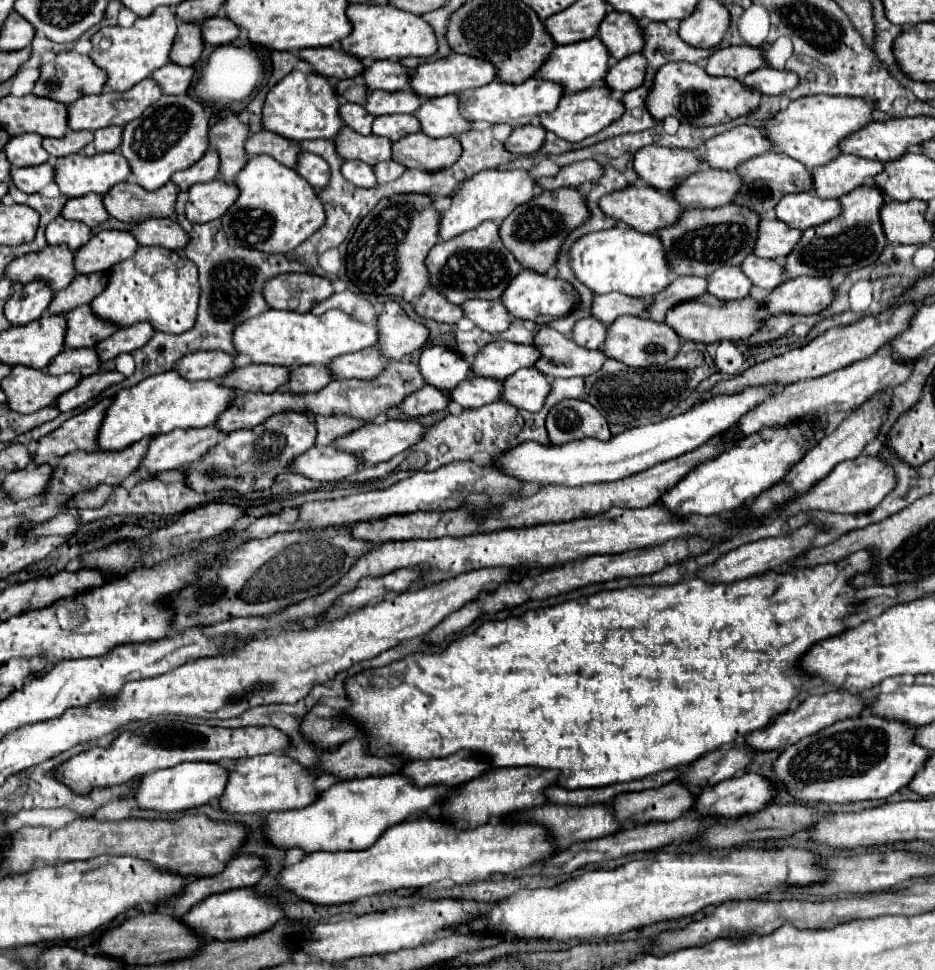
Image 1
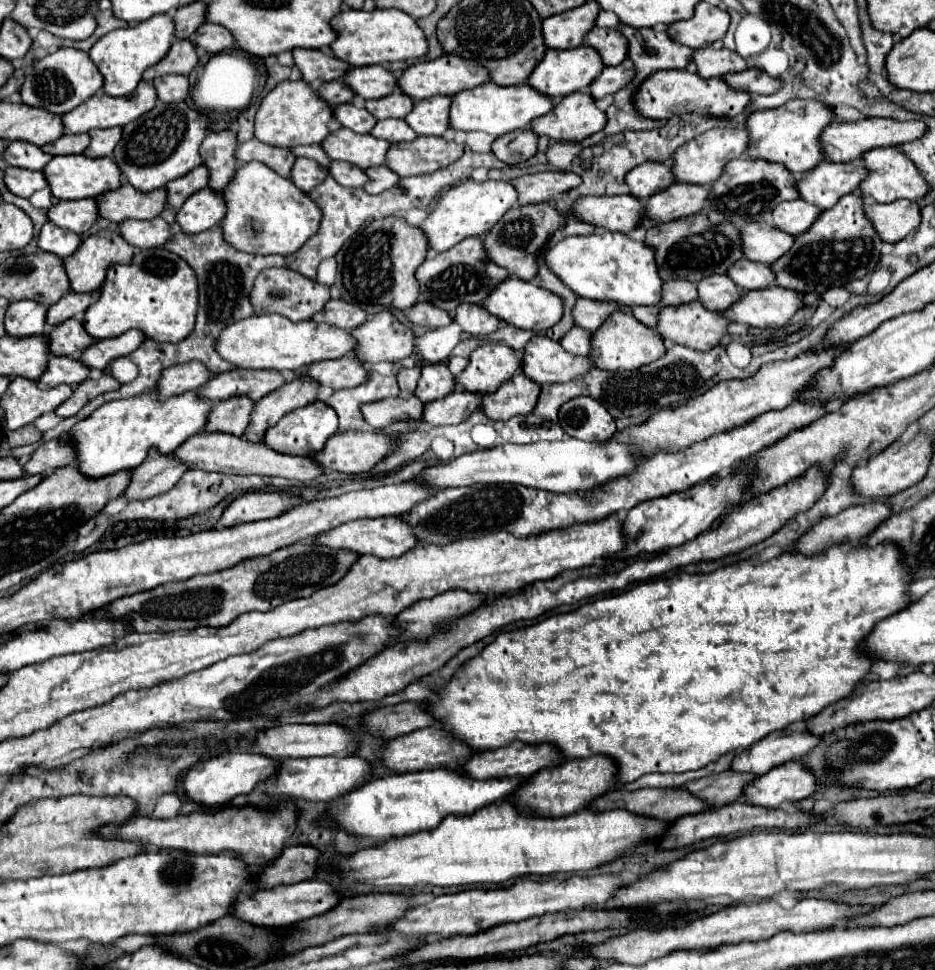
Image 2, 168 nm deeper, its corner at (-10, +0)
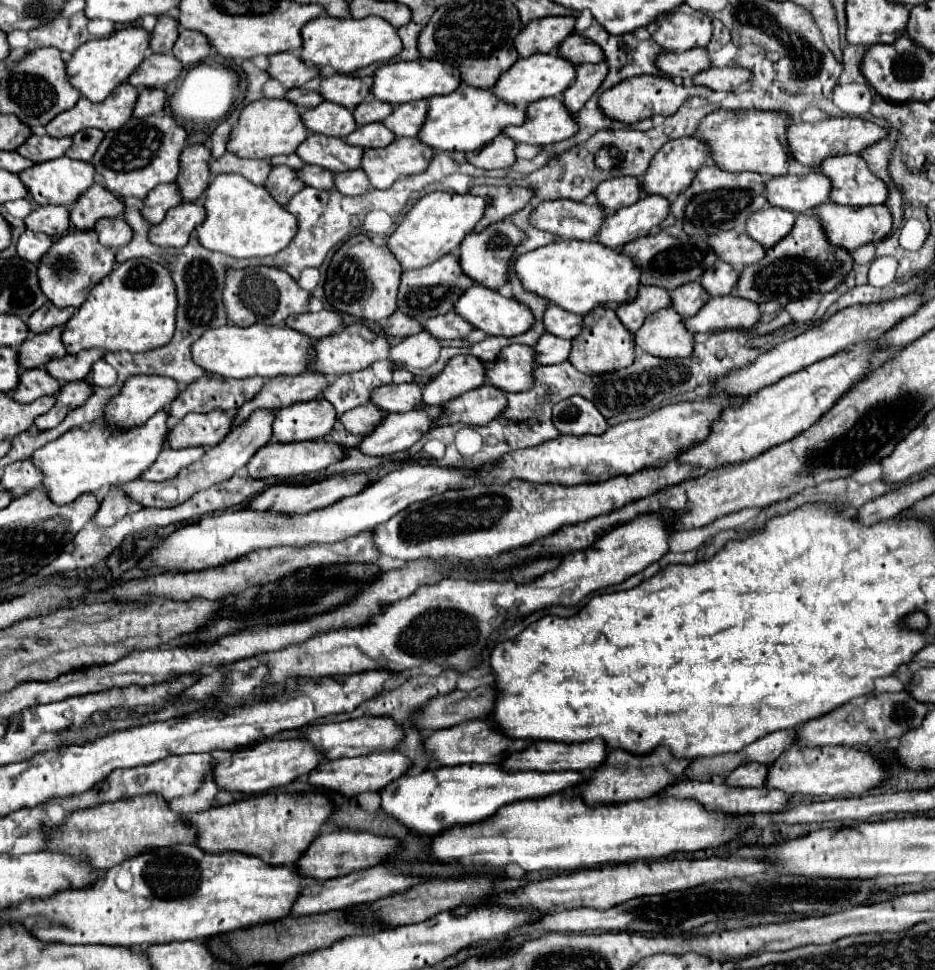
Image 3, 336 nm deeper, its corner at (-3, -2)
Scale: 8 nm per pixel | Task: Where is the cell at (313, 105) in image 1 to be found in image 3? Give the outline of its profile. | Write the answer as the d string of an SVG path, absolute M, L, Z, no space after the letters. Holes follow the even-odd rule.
M258 99L246 105L238 117L236 127L230 131L226 151L244 159L272 159L276 155L290 155L308 137L300 113L294 103L286 99Z

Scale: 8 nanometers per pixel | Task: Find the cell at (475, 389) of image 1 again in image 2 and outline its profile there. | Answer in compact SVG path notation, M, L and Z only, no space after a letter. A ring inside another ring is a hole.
M455 389L455 393L427 403L423 411L423 421L429 425L453 425L465 421L473 411L479 409L481 393L467 393L465 389Z

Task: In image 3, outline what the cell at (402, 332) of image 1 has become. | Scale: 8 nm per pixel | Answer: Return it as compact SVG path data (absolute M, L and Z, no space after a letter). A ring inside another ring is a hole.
M360 323L348 325L334 335L318 339L318 341L312 343L312 347L316 351L316 357L314 357L314 363L308 369L316 371L316 373L322 373L322 375L342 375L342 373L362 371L362 369L370 367L374 361L388 359L388 351L390 351L384 335L376 335Z

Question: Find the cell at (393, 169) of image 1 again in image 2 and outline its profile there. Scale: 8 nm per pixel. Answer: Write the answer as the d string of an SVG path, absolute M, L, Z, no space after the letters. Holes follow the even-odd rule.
M381 165L381 167L375 167L375 169L367 169L367 175L371 177L371 181L363 187L367 193L371 195L377 195L381 191L387 191L391 187L395 187L399 183L399 175L395 175L395 171L387 169L387 165Z

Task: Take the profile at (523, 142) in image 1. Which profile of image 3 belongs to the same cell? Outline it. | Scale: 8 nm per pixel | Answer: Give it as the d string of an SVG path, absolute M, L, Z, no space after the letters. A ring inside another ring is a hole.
M500 133L486 147L466 153L466 159L468 163L480 169L508 169L516 161L514 141L508 139L504 133Z

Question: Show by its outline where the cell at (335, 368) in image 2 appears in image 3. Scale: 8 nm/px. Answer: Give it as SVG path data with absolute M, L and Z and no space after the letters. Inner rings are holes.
M304 371L300 375L280 375L276 379L270 379L254 399L244 403L236 411L234 427L242 425L256 409L278 411L294 403L304 403L316 399L326 387L328 387L326 377L312 371Z

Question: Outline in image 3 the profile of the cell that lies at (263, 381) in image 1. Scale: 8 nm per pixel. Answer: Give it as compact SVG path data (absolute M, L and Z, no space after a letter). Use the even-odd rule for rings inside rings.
M202 375L198 381L190 383L178 393L170 403L168 417L182 419L186 413L210 413L220 409L232 413L242 407L248 399L254 399L264 379L220 379L216 375Z

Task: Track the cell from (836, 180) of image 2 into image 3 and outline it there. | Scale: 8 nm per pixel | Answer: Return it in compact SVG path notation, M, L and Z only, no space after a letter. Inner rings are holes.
M810 171L806 175L772 177L764 181L764 187L772 207L780 207L792 213L804 213L822 205L828 201L832 189L828 177L818 171Z

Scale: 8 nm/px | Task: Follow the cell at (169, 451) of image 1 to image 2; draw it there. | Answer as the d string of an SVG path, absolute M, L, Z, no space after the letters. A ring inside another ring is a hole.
M151 453L151 457L147 457L147 461L139 465L139 469L133 469L125 497L149 499L159 493L165 493L179 481L179 477L187 469L189 467L183 465L173 453L169 453L169 457L159 457L159 453Z

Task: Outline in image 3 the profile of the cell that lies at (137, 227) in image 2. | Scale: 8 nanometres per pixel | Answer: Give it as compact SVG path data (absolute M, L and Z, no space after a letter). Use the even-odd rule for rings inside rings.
M122 217L112 219L98 219L94 225L94 231L102 245L114 247L114 245L126 245L132 239L132 229L124 223Z

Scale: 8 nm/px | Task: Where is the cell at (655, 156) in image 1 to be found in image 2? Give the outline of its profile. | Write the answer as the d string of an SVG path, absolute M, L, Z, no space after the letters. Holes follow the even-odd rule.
M647 161L643 165L637 165L627 173L625 183L631 187L631 195L639 197L641 201L647 201L647 197L661 193L671 183L677 183L673 169L659 161Z

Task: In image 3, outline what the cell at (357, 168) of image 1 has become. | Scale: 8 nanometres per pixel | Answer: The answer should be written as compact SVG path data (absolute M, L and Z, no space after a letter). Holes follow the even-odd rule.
M304 165L302 169L296 171L298 177L304 181L304 185L314 187L314 189L332 189L332 179L334 175L330 171L324 171L322 167L312 167L312 165Z

